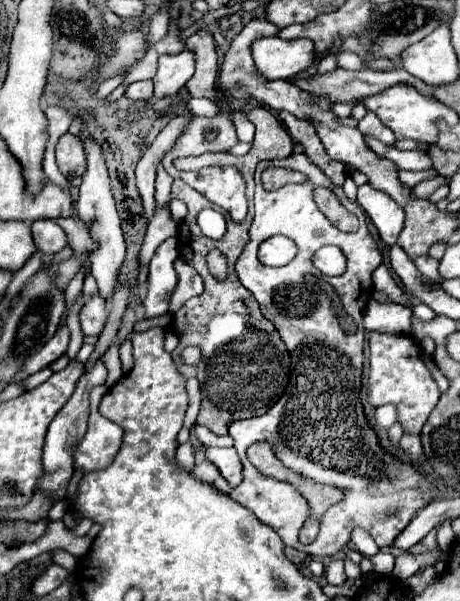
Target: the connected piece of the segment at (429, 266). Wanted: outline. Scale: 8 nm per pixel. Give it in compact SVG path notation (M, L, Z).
M420 256L418 260L414 260L414 264L418 266L418 270L428 278L428 280L438 280L438 282L442 282L444 278L440 278L440 274L438 274L438 260L434 260L434 258L430 258L430 256Z

